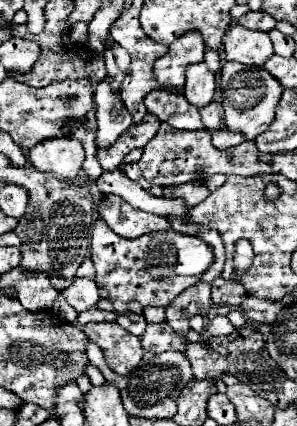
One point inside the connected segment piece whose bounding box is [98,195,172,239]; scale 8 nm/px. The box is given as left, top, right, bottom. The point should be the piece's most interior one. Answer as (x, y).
(119, 216)

